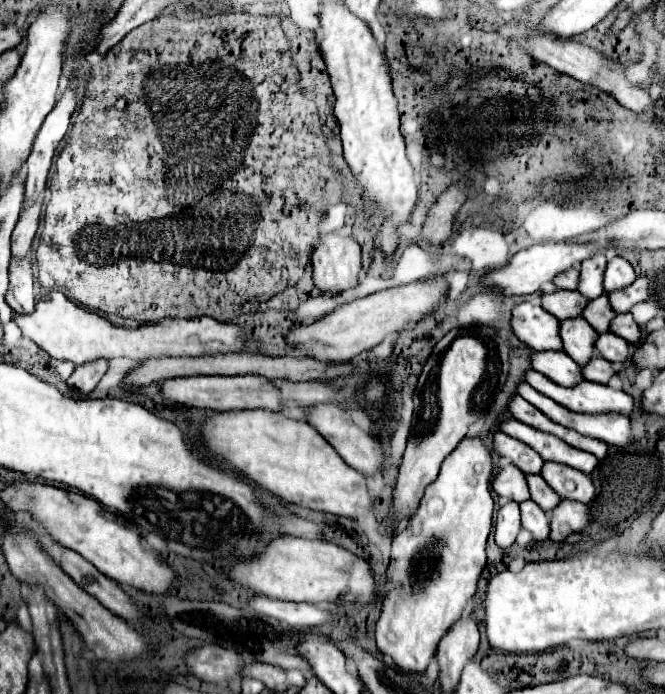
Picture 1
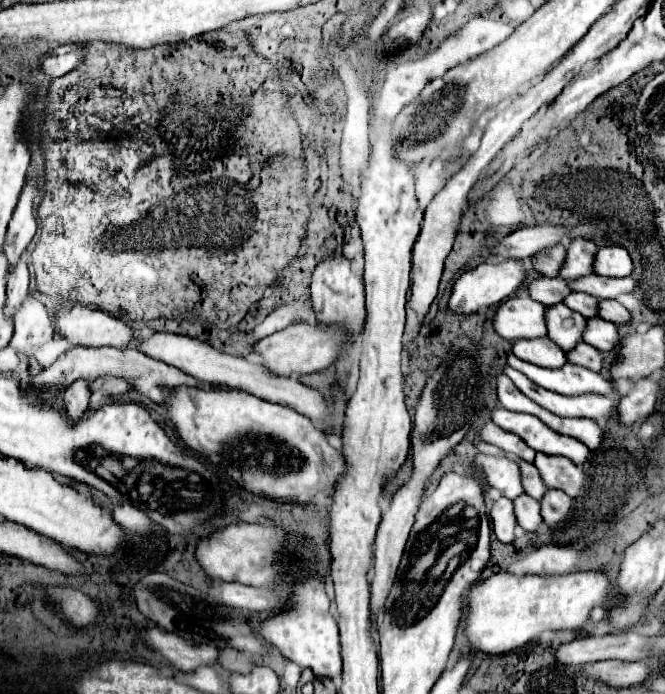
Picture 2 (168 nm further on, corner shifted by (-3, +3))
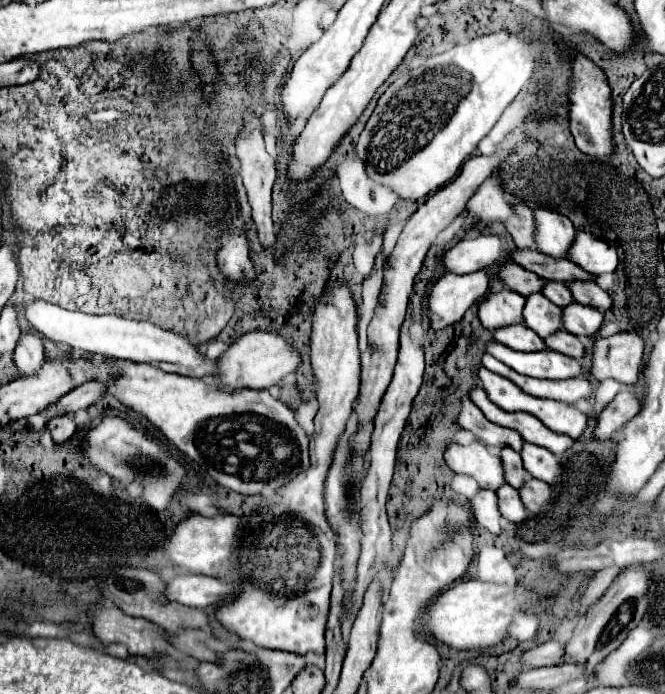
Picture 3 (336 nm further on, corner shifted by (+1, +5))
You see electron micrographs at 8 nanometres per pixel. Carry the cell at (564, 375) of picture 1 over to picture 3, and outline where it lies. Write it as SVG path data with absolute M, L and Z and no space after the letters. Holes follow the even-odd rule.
M508 325L508 327L500 327L492 331L494 339L502 345L508 345L510 349L516 351L540 351L546 349L544 341L532 333L532 329L528 329L526 325Z

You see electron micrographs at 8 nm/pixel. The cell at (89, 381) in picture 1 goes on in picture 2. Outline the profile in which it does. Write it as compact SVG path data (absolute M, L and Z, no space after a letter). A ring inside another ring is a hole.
M78 379L70 387L62 391L62 401L66 415L72 417L72 421L80 419L86 409L88 409L88 399L90 399L90 381L88 379Z

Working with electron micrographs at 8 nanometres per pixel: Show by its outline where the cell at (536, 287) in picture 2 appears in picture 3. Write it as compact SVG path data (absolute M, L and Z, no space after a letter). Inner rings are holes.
M504 261L502 267L496 271L496 275L516 293L528 297L530 293L542 291L542 279L536 277L532 271L526 271L514 261Z

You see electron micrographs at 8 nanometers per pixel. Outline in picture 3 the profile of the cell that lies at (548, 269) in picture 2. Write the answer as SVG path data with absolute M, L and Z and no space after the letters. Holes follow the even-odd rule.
M524 203L514 205L512 217L504 221L504 227L518 247L536 249L536 245L534 245L534 217L532 217L532 209L528 205L524 205Z

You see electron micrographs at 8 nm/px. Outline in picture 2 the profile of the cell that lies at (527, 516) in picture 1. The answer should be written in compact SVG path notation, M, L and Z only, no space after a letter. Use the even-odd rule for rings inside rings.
M520 495L518 499L514 499L514 505L516 505L518 525L526 531L538 531L538 527L542 523L540 503L528 495Z

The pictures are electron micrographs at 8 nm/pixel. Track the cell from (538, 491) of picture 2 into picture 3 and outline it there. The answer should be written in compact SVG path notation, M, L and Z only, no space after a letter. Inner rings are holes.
M504 447L500 453L500 459L502 459L506 483L510 483L514 489L518 489L528 479L528 471L524 469L520 455L516 451L512 451L510 447Z

